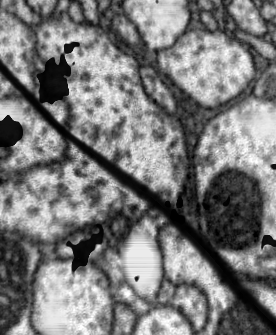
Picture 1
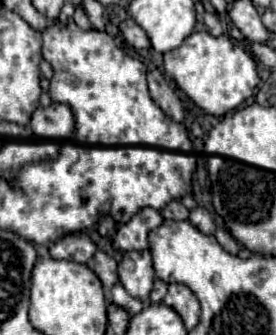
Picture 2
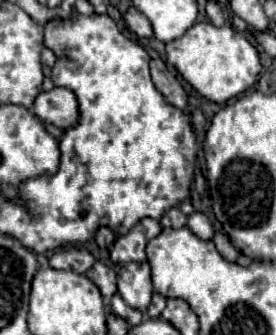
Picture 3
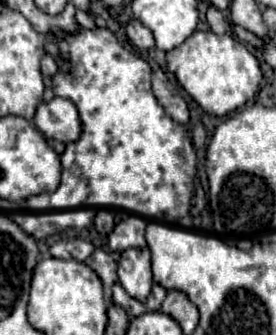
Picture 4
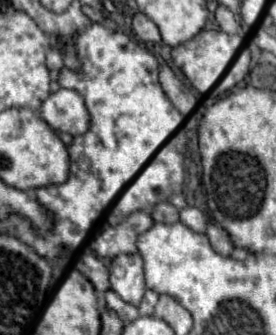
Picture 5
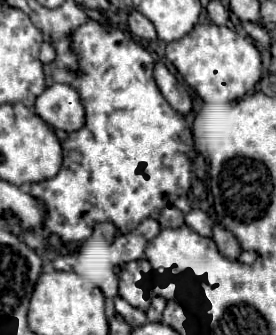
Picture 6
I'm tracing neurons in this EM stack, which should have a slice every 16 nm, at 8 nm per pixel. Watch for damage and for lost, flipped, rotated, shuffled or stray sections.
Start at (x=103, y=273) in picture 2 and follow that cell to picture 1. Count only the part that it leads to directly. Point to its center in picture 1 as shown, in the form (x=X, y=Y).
(x=113, y=264)

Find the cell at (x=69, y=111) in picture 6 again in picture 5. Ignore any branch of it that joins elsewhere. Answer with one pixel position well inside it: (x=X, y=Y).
(x=65, y=110)

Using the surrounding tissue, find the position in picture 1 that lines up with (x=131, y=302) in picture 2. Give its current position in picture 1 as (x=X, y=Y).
(x=138, y=302)

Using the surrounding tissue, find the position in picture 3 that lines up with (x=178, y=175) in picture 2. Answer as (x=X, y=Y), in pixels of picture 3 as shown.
(x=177, y=185)

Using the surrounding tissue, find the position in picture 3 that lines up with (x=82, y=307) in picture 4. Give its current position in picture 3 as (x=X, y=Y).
(x=82, y=317)

